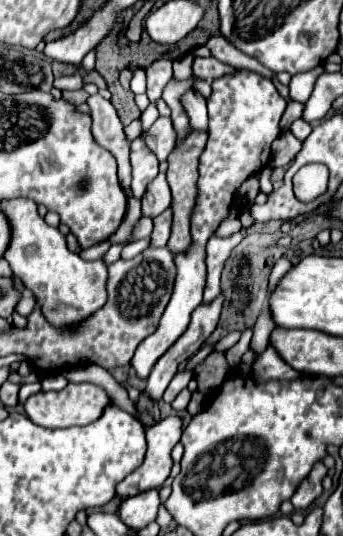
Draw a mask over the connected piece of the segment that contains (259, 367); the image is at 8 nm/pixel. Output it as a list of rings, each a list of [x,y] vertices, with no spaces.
[[[267,346],[267,350],[257,356],[255,364],[253,364],[253,378],[257,382],[267,382],[267,380],[295,380],[299,376],[305,376],[297,370],[293,370],[289,364],[285,364],[279,354]]]

